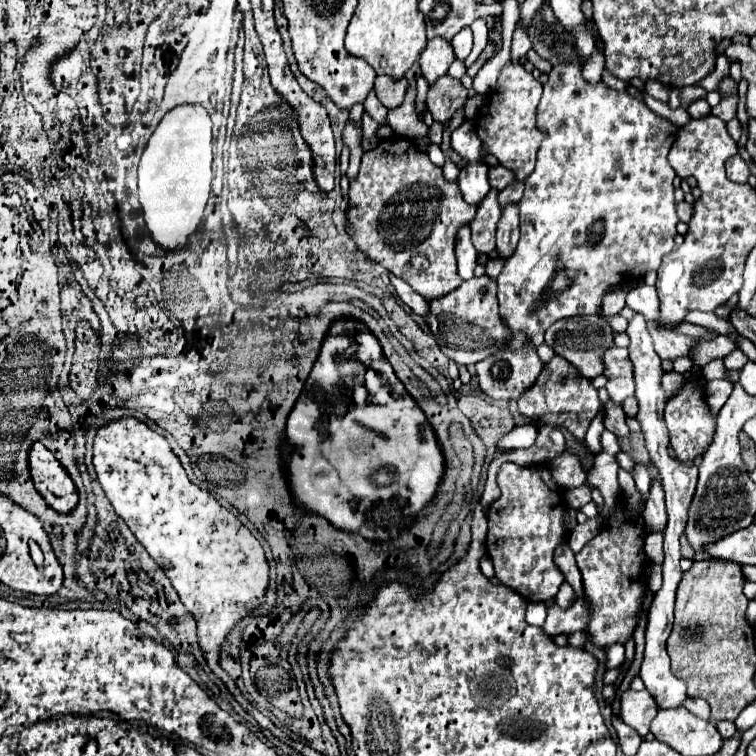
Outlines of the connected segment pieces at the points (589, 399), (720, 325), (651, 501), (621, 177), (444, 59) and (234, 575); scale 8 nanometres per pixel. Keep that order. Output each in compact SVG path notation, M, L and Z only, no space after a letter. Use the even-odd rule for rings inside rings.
M555 354L553 360L545 366L545 370L541 370L535 384L521 394L517 404L521 414L533 420L543 418L543 422L559 422L581 440L585 438L585 432L599 410L599 396L597 396L597 388L591 384L591 378L585 376L581 378L579 370L571 362Z
M691 310L691 312L687 312L685 320L687 322L693 322L693 324L699 324L699 326L705 326L705 328L723 330L723 334L725 332L733 332L735 334L733 326L729 326L729 322L725 322L725 320L719 320L713 312L697 312L697 310Z
M653 480L651 494L647 496L647 504L643 510L643 520L649 532L663 532L667 524L667 512L665 512L665 498L659 480Z
M575 62L569 64L559 64L553 66L549 72L549 80L543 84L543 98L537 106L537 130L545 134L539 152L537 152L537 166L533 174L525 180L525 194L519 202L521 210L521 238L519 244L513 252L513 256L505 262L505 268L497 276L497 298L499 298L499 312L507 320L511 328L525 330L529 334L531 342L535 346L541 346L545 340L545 332L551 324L555 324L561 318L571 318L571 316L583 316L583 314L597 314L601 310L601 302L605 292L611 288L623 286L633 278L639 278L647 274L649 270L657 270L661 264L661 258L673 250L673 238L677 234L675 226L679 222L675 214L675 200L673 200L673 178L675 170L671 168L667 154L675 142L677 126L671 124L669 120L657 116L651 112L645 102L629 96L627 92L617 92L607 88L603 82L599 86L593 86L581 78L581 68Z
M439 36L431 38L427 42L427 46L419 58L421 74L429 80L429 84L433 84L435 78L445 74L453 62L455 62L455 52L453 52L451 42L447 42L445 38L439 38Z
M119 418L99 428L95 438L93 464L99 484L103 486L117 516L125 520L125 524L143 544L143 548L165 570L181 602L195 616L199 646L209 668L219 680L225 682L229 692L237 698L237 686L233 678L221 668L219 654L227 634L247 616L247 612L265 602L265 594L269 588L269 564L261 544L231 510L223 508L213 498L213 494L201 490L187 478L179 458L173 454L167 440L135 418Z

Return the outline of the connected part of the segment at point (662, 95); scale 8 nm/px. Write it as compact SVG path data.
M647 82L645 84L645 90L655 100L661 100L661 102L667 102L669 100L669 88L665 88L661 82Z

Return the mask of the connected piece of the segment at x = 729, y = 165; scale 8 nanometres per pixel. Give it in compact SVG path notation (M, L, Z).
M739 154L731 156L731 158L725 162L725 168L727 168L727 178L729 178L729 180L739 182L739 184L747 182L747 178L749 178L749 168L747 168L747 164L743 162L743 158L741 158Z

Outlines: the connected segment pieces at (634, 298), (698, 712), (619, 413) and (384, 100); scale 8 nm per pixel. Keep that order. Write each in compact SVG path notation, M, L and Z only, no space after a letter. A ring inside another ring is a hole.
M639 286L627 294L627 306L643 314L647 320L661 318L661 302L655 286Z
M687 698L685 700L685 708L691 710L695 716L703 718L703 720L711 720L711 710L709 710L709 702L703 698Z
M607 402L605 404L605 428L609 432L613 432L615 436L629 436L629 428L625 422L625 412L621 406L617 406L615 402Z
M383 74L383 76L377 76L377 80L375 80L377 98L389 110L401 105L405 98L405 90L407 90L407 78L393 80L391 76Z

